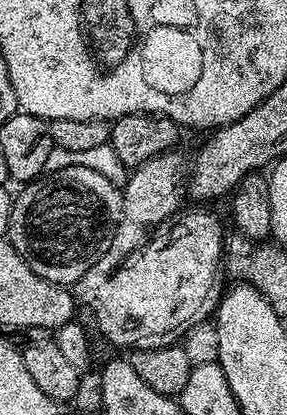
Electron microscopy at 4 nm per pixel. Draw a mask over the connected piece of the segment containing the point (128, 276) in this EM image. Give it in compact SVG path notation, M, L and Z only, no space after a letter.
M179 210L170 218L164 220L159 227L154 228L150 238L146 240L146 244L139 251L127 257L120 265L120 269L116 269L116 273L112 273L112 277L108 277L108 281L104 281L104 286L94 295L92 306L94 306L94 319L98 322L98 331L112 346L130 347L131 352L173 347L183 339L188 333L188 329L192 329L192 325L207 322L217 312L218 305L221 303L224 294L224 286L222 287L222 275L224 279L224 234L222 235L222 223L210 211L186 210Z

